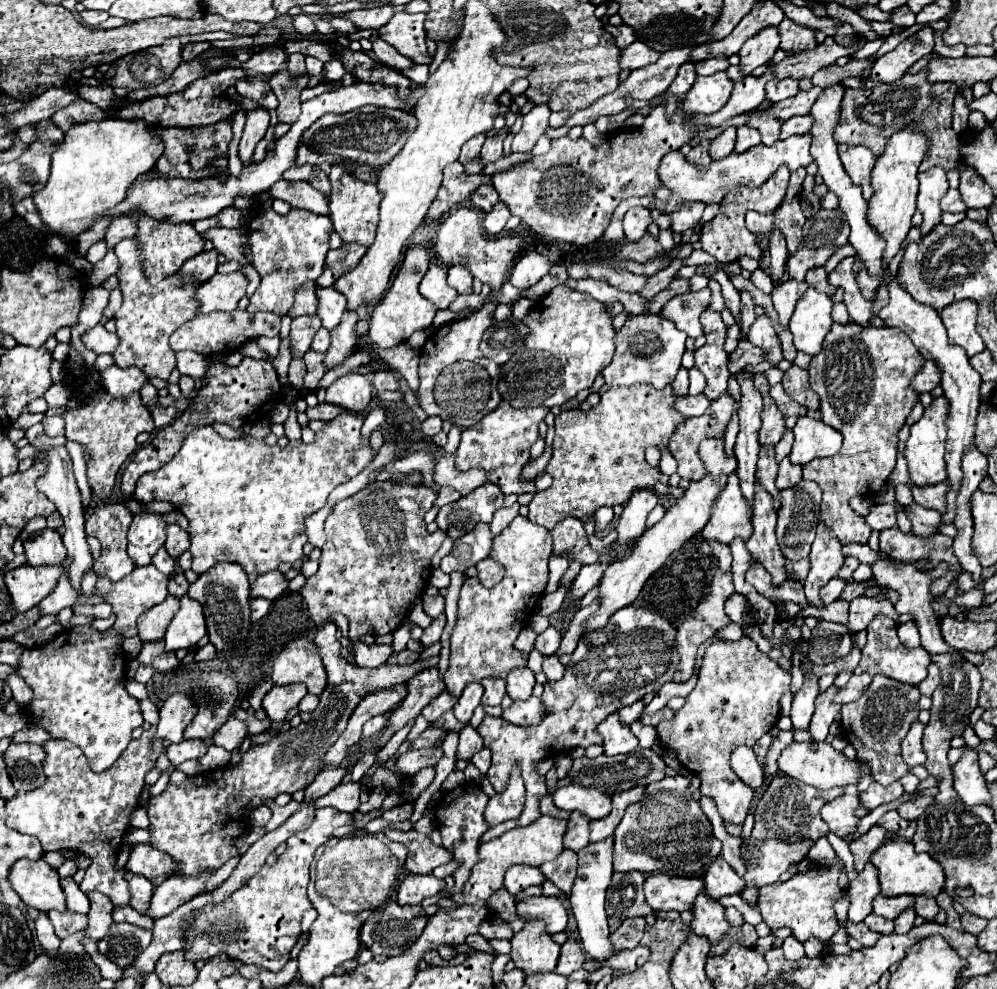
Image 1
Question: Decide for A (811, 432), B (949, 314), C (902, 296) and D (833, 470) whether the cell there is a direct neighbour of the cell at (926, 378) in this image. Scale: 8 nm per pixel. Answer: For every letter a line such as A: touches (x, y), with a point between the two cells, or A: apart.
A: apart
B: apart
C: touches (937, 367)
D: touches (915, 376)

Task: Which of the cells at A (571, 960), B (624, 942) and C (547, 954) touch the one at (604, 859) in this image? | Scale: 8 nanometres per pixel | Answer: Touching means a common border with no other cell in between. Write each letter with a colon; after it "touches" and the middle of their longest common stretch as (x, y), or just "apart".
A: touches (582, 947)
B: touches (611, 944)
C: apart

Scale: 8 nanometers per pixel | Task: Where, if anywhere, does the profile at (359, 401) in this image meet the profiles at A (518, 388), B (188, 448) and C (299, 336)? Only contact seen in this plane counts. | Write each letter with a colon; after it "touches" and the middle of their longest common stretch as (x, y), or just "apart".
A: apart
B: touches (353, 412)
C: apart

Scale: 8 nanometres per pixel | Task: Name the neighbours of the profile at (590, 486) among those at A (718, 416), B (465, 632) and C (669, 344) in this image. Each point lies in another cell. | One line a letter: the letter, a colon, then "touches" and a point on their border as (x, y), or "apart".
A: touches (673, 432)
B: touches (537, 523)
C: touches (641, 383)

